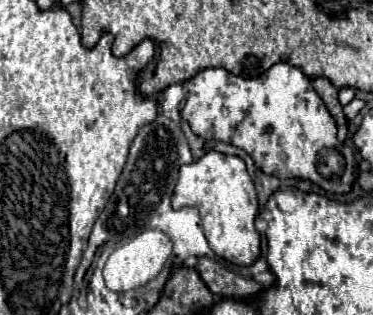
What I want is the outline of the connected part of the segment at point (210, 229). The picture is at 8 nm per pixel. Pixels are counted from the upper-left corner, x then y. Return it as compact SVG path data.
M211 150L197 162L181 166L171 206L175 210L183 206L195 206L201 212L205 238L219 258L237 266L251 266L259 258L261 236L255 228L255 216L259 210L257 192L251 176L247 174L245 162L239 156Z

